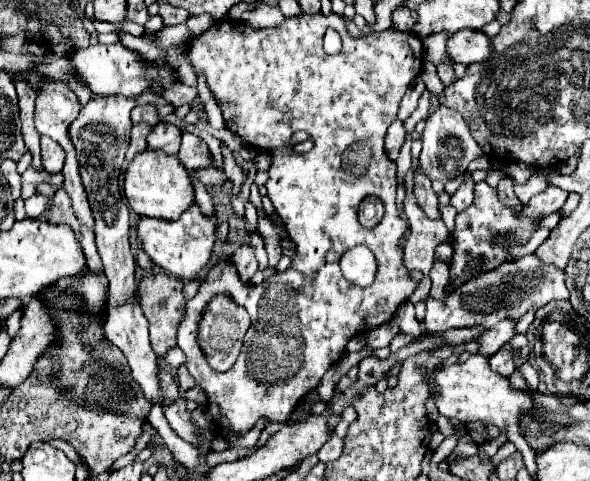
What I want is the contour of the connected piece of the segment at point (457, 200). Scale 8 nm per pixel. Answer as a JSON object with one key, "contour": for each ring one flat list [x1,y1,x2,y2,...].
{"contour":[[465,178,463,180,463,184,459,186,459,190,451,196,451,204,461,212,461,210,465,210,471,202,473,202,473,186,475,186,475,182,473,182,473,178]]}

